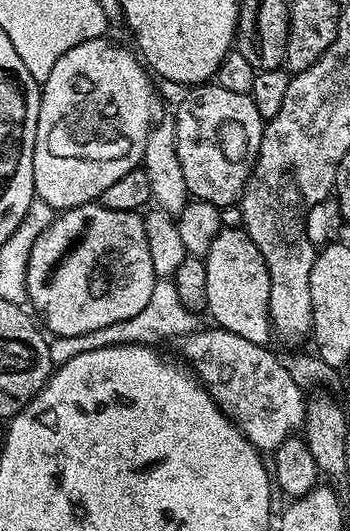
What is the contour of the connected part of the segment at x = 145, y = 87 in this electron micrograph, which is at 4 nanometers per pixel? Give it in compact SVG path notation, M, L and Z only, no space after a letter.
M109 38L84 40L66 53L60 56L45 82L41 84L42 100L40 101L40 113L36 125L36 141L34 142L34 194L43 199L55 212L67 211L70 207L79 207L85 203L93 204L98 201L106 189L119 181L130 170L137 168L142 161L144 145L148 141L148 135L152 126L150 114L154 111L154 91L150 88L152 75L144 66L143 60L129 46L121 47L118 43L109 43Z

